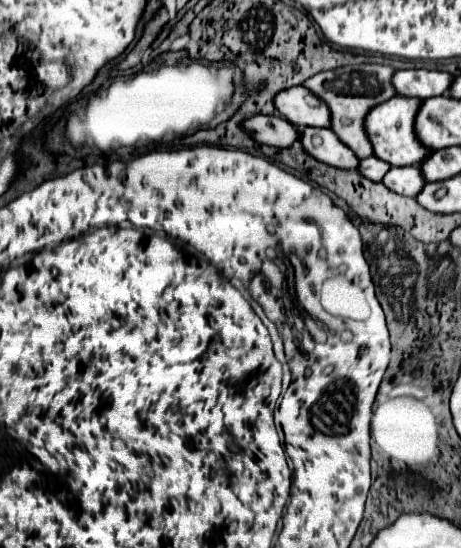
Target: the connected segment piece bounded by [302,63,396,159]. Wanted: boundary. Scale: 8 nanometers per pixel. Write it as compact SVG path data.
M364 63L364 65L346 65L344 67L336 67L336 69L328 69L328 71L320 71L316 75L312 75L308 81L304 81L302 85L308 87L308 91L316 93L316 97L320 97L328 109L332 109L332 125L330 129L340 137L340 141L344 141L344 145L348 145L356 157L364 159L364 157L370 157L372 155L372 145L366 137L366 131L364 131L364 117L366 113L390 99L396 95L392 83L390 83L390 77L392 77L394 69L388 67L388 65L370 65L370 63Z

